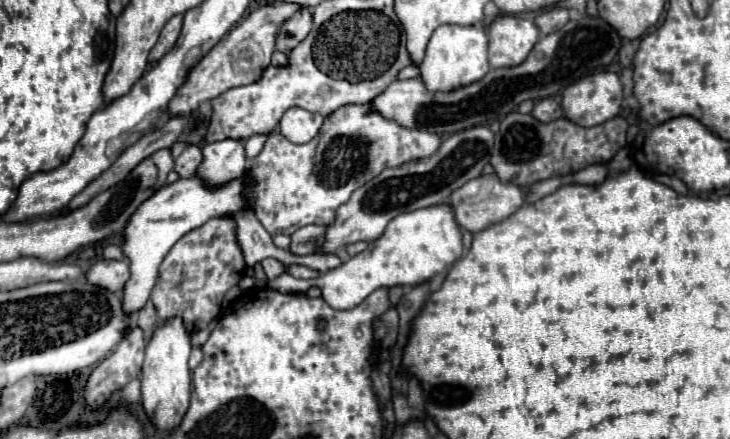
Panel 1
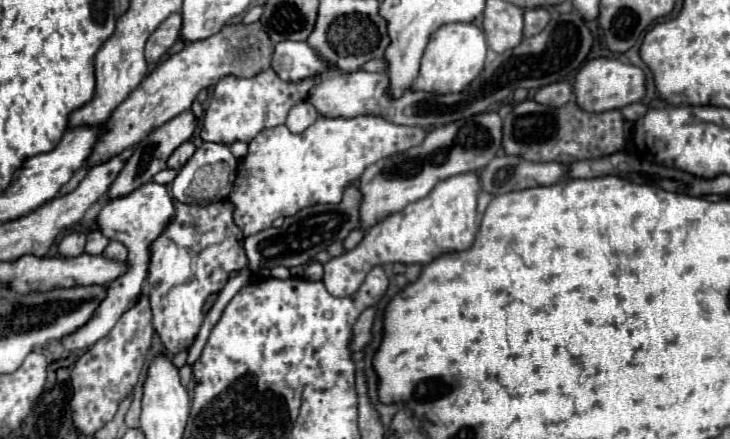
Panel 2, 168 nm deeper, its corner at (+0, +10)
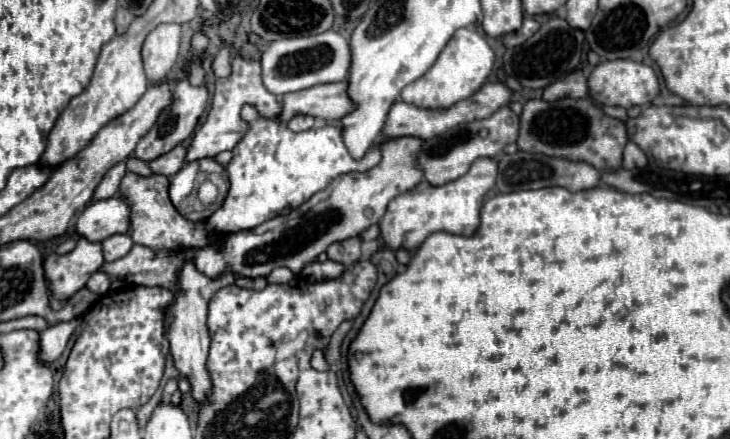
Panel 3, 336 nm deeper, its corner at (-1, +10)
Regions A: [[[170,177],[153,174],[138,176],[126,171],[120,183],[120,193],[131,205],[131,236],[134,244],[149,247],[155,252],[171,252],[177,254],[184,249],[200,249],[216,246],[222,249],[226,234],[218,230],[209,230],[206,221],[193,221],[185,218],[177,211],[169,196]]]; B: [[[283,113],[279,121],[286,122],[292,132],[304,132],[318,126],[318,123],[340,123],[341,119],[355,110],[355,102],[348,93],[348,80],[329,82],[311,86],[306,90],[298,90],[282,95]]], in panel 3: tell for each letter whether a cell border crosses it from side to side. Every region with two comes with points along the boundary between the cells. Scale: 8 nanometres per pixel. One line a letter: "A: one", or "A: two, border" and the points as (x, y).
A: one
B: two, border (318, 122), (307, 113), (296, 113), (286, 123)

